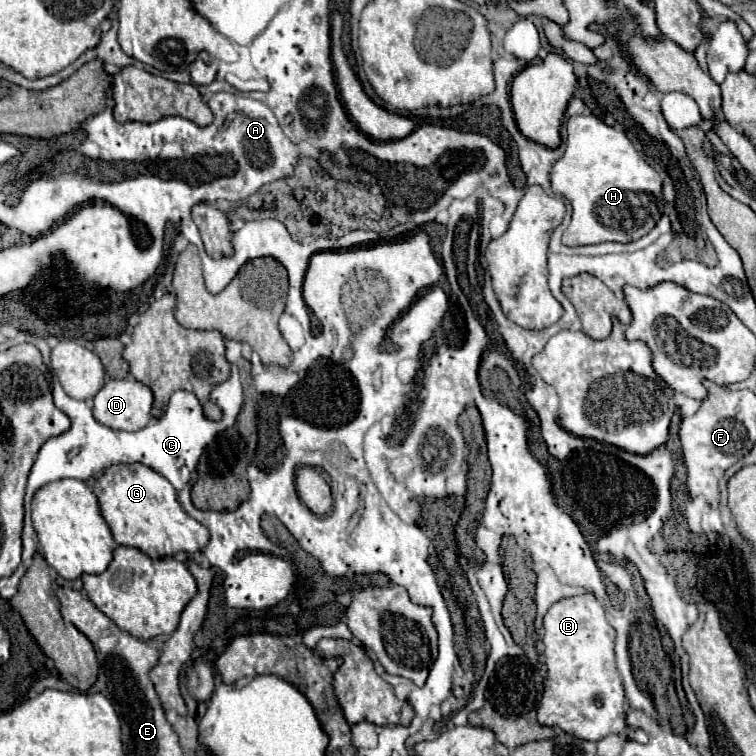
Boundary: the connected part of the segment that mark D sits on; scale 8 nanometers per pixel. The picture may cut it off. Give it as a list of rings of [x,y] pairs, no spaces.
[[[134,378],[108,380],[94,396],[94,418],[112,428],[134,432],[148,424],[154,396],[148,386]]]

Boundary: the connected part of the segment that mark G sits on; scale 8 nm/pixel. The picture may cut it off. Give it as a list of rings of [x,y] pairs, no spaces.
[[[112,466],[98,478],[94,492],[116,544],[138,548],[152,560],[176,556],[178,552],[192,556],[204,550],[210,540],[210,532],[182,510],[170,482],[160,474],[154,474],[148,466]]]

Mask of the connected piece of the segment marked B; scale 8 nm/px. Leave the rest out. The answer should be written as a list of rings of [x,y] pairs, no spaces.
[[[580,594],[558,600],[544,616],[544,656],[548,678],[538,708],[542,726],[560,726],[568,734],[598,742],[608,734],[618,734],[640,744],[648,742],[644,730],[626,726],[624,686],[614,658],[616,630],[608,624],[604,608],[594,594]]]

